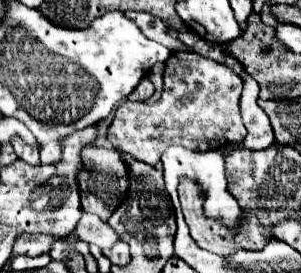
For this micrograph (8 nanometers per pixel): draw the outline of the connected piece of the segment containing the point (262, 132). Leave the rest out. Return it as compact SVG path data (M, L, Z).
M245 70L241 74L241 78L244 84L243 96L241 96L241 116L243 116L243 124L247 128L247 136L243 142L227 144L225 148L229 148L229 152L239 150L241 146L247 150L269 148L271 144L275 144L275 140L273 140L273 130L271 130L269 118L257 103L259 85L255 82L255 78L251 74L247 74Z

